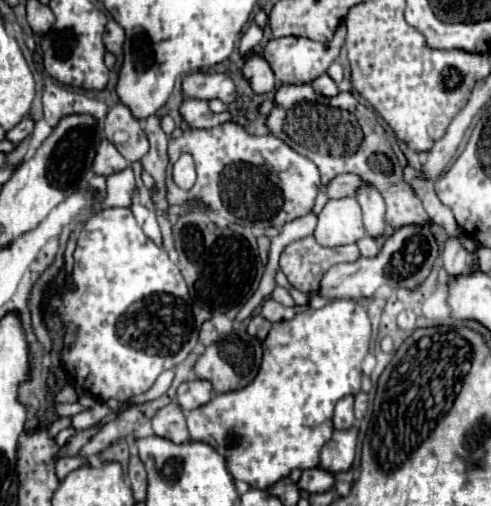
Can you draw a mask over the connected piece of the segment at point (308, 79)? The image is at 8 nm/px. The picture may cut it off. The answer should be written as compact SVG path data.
M340 23L332 41L328 41L328 43L318 43L318 41L312 41L306 37L270 39L268 45L264 47L264 57L270 63L278 81L282 81L282 83L312 83L316 77L326 73L326 69L332 65L332 61L338 59L344 39L346 39L346 25Z

